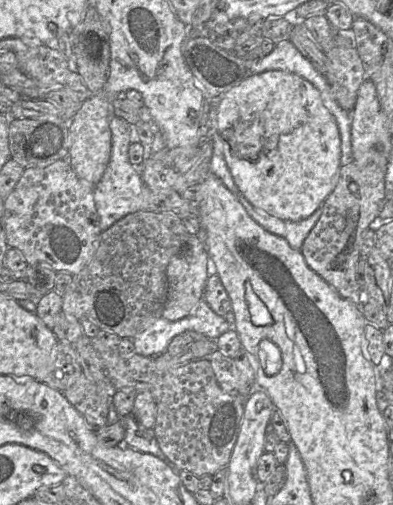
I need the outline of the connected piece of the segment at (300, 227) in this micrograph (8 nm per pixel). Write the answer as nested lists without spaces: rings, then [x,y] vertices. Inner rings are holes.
[[[240,192],[239,201],[248,215],[268,232],[284,238],[296,250],[301,250],[304,241],[319,220],[323,208],[318,208],[311,216],[300,221],[288,221],[274,217],[250,203]]]

